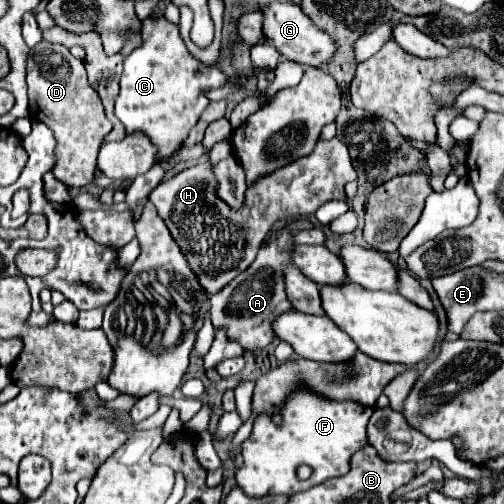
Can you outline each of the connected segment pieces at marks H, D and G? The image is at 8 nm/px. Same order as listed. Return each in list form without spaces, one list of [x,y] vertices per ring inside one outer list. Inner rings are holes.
[[[336,137],[330,141],[320,139],[314,153],[274,171],[272,175],[264,175],[264,179],[256,179],[256,183],[246,189],[244,207],[232,211],[232,207],[216,195],[212,163],[214,159],[208,157],[206,161],[180,171],[172,179],[162,181],[148,197],[186,255],[192,271],[198,275],[200,285],[208,293],[220,291],[254,261],[262,239],[276,221],[308,217],[326,201],[346,199],[344,185],[356,179],[348,147],[344,147]]]
[[[40,41],[34,49],[30,49],[27,63],[26,82],[30,115],[42,115],[34,119],[48,125],[56,135],[56,163],[52,167],[52,173],[70,189],[84,187],[94,179],[96,157],[100,145],[104,143],[104,137],[112,129],[112,123],[106,119],[100,97],[88,85],[84,63],[72,57],[64,45]],[[29,61],[32,61],[30,68]]]
[[[274,1],[260,5],[260,11],[264,11],[264,37],[280,51],[282,57],[296,61],[300,65],[314,65],[314,67],[332,57],[334,41],[326,33],[316,29],[298,5],[286,1]]]

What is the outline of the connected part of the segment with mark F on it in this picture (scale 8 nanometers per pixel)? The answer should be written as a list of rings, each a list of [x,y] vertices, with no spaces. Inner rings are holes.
[[[300,389],[288,397],[280,413],[280,425],[272,423],[268,415],[260,415],[254,421],[252,435],[241,444],[244,467],[236,473],[236,483],[246,495],[292,495],[330,477],[340,477],[348,473],[350,457],[368,445],[366,423],[372,415],[372,407],[364,407],[360,403],[334,403],[306,389]],[[302,463],[314,469],[312,477],[308,481],[294,483],[296,469]]]

